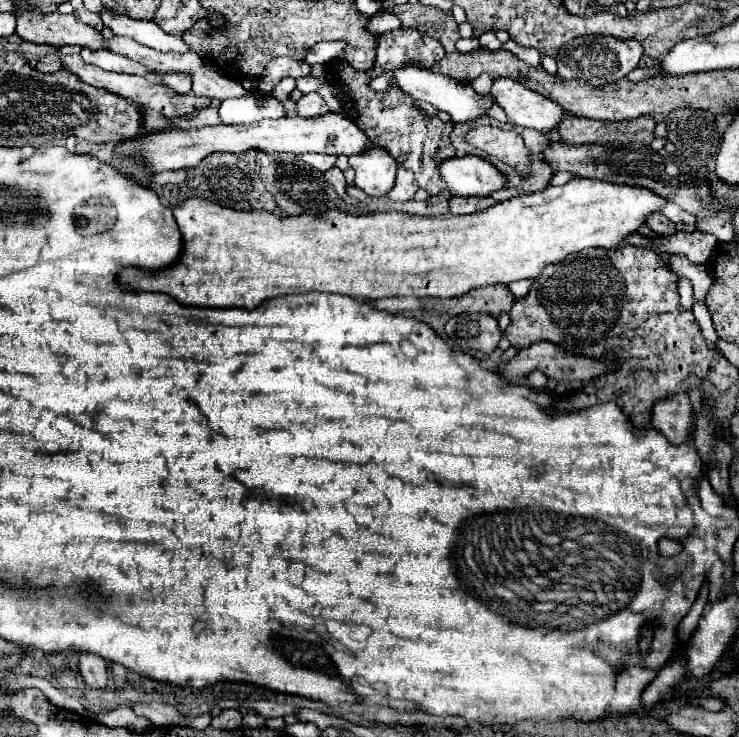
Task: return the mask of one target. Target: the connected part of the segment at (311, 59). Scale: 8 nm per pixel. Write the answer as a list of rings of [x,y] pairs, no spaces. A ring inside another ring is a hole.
[[[347,40],[317,42],[317,44],[309,50],[309,54],[307,54],[305,62],[307,62],[307,64],[327,64],[327,62],[329,62],[329,58],[333,60],[335,56],[339,56],[339,54],[345,50],[345,46],[347,46],[347,44],[349,44]]]

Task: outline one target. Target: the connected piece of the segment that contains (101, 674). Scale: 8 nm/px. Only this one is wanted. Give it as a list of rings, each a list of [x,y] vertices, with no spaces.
[[[79,654],[79,662],[83,666],[83,678],[91,688],[107,686],[107,662],[97,654]]]

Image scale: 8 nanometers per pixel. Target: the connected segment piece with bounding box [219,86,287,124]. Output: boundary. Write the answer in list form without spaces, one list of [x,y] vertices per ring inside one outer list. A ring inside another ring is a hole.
[[[257,86],[249,90],[245,98],[229,98],[221,102],[219,108],[219,122],[221,124],[247,124],[247,122],[257,122],[265,118],[283,118],[287,116],[285,110],[281,110],[281,102],[271,98],[271,92],[263,92]],[[253,92],[259,92],[265,96],[265,106],[253,98]]]

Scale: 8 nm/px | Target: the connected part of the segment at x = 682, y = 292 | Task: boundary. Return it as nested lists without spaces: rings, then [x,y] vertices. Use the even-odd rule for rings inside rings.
[[[681,278],[679,282],[679,296],[681,296],[681,306],[691,312],[693,310],[693,290],[687,278]]]

